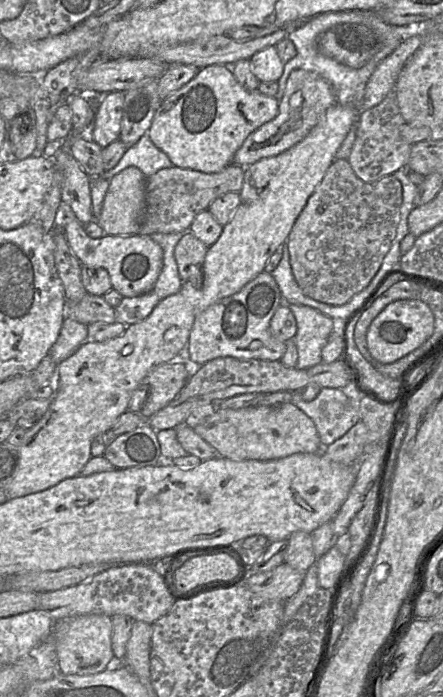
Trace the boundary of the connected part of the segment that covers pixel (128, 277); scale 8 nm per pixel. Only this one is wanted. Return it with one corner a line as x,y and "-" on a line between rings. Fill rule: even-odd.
62,201
56,213
55,226
57,225
64,231
68,245
82,266
107,270
112,288
123,297
137,297
153,291
163,267
163,249
149,235
105,235
98,239
91,238
70,206

